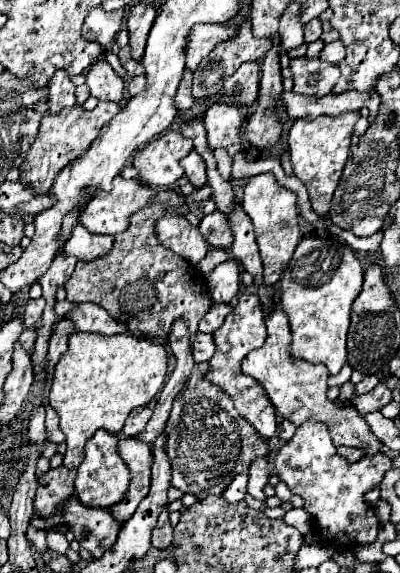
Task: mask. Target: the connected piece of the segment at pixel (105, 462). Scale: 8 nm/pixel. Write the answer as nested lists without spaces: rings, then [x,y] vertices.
[[[98,429],[94,437],[86,445],[86,457],[78,467],[78,477],[76,477],[76,495],[80,503],[88,507],[104,507],[110,509],[116,503],[120,503],[130,487],[130,469],[128,465],[120,459],[118,453],[118,437],[108,433],[106,429]]]

